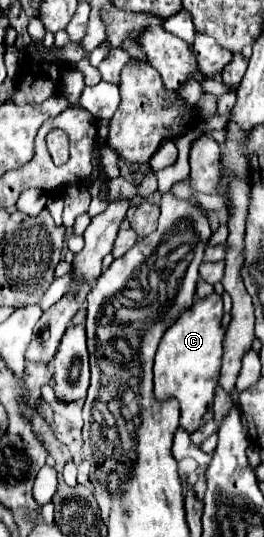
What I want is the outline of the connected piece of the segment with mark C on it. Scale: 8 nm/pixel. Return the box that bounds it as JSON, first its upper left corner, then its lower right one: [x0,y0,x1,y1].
[154,294,224,434]

